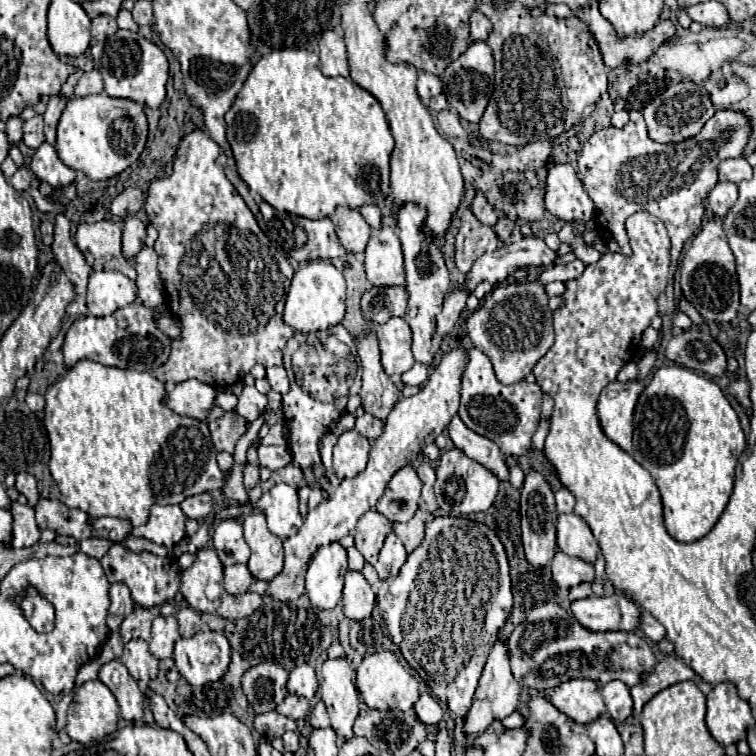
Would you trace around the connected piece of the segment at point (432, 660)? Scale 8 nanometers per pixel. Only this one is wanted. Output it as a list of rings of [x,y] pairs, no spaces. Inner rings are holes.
[[[443,516],[443,518],[433,518],[431,522],[427,522],[427,528],[425,528],[425,540],[419,548],[415,548],[415,552],[409,554],[407,562],[403,564],[401,572],[397,578],[393,580],[385,580],[377,592],[377,604],[379,604],[379,610],[381,610],[381,616],[383,616],[383,622],[385,626],[389,628],[389,634],[391,634],[391,640],[399,646],[401,654],[405,656],[405,660],[421,674],[421,678],[425,682],[431,682],[431,690],[439,696],[439,700],[443,700],[449,710],[453,714],[457,714],[459,718],[463,718],[467,714],[467,708],[471,706],[471,696],[477,688],[477,682],[479,682],[479,676],[481,676],[481,670],[483,670],[483,664],[487,660],[487,654],[491,650],[491,646],[495,644],[497,636],[499,636],[499,630],[505,626],[505,620],[509,618],[511,614],[511,606],[513,606],[513,592],[511,592],[511,576],[509,576],[509,562],[507,562],[507,554],[505,554],[505,548],[499,540],[499,536],[485,524],[481,522],[473,522],[469,518],[453,518],[453,516]]]

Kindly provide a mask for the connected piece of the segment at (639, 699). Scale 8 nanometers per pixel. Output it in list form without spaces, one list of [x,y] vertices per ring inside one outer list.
[[[665,656],[661,662],[657,662],[655,672],[647,676],[641,684],[631,686],[631,698],[633,698],[633,714],[639,716],[641,708],[661,690],[683,682],[683,680],[697,680],[697,674],[687,668],[677,656]]]

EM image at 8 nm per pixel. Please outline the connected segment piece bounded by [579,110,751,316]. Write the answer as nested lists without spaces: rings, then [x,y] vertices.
[[[717,110],[713,118],[701,128],[701,132],[685,142],[679,142],[679,170],[677,170],[677,144],[657,144],[647,136],[641,112],[631,112],[631,120],[625,128],[603,128],[595,132],[581,150],[579,174],[581,182],[595,202],[597,234],[605,244],[611,244],[611,252],[629,256],[629,238],[625,220],[645,210],[665,222],[671,236],[671,276],[667,290],[659,296],[659,314],[673,314],[677,310],[674,296],[674,274],[683,244],[699,232],[703,220],[703,200],[717,184],[717,166],[721,160],[739,158],[751,138],[749,118],[739,110]]]

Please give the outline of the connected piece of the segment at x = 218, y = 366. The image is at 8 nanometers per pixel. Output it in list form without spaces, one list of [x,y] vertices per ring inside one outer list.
[[[193,130],[179,144],[173,174],[151,182],[147,190],[145,212],[159,232],[159,238],[155,240],[159,276],[167,292],[177,290],[179,296],[175,318],[181,324],[181,340],[171,340],[169,360],[151,372],[167,388],[189,378],[197,378],[213,388],[225,388],[237,384],[255,364],[281,366],[283,348],[295,334],[293,328],[283,322],[285,296],[295,270],[285,256],[269,248],[269,238],[261,232],[255,216],[225,178],[223,168],[217,166],[215,160],[219,150],[221,148],[207,136],[207,132]]]

